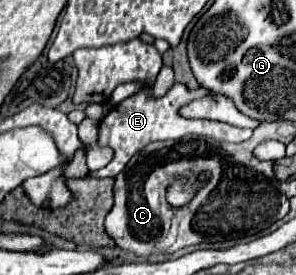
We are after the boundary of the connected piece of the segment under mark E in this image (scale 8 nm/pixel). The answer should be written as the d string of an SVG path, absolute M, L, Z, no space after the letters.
M174 84L166 96L154 100L150 94L150 88L142 90L138 96L132 96L130 100L124 100L122 104L116 106L116 110L112 110L110 114L106 114L106 118L100 122L100 138L98 142L102 146L110 146L114 150L114 160L98 170L98 172L90 172L90 178L104 178L104 176L116 176L124 170L124 166L128 164L128 160L142 150L146 144L156 142L156 140L178 140L186 134L198 134L198 136L208 136L220 142L244 142L252 136L250 130L246 128L236 128L230 124L222 124L222 122L210 122L210 120L188 120L182 118L178 114L182 104L188 104L190 100L204 96L208 90L198 88L198 90L188 90L184 84Z

